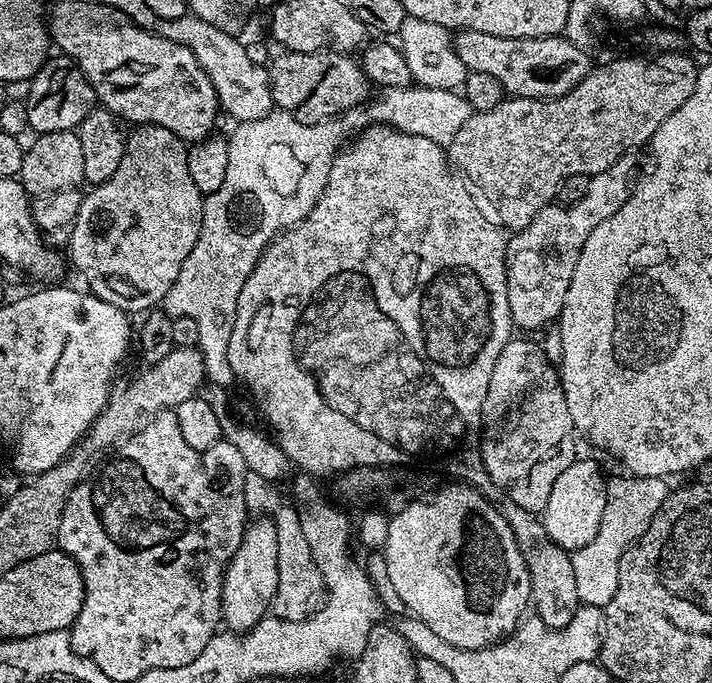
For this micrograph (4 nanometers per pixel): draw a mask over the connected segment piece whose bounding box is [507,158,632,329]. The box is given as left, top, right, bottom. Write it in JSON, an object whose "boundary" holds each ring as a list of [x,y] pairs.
{"boundary":[[[620,159],[611,168],[595,175],[587,183],[586,197],[570,206],[548,205],[530,226],[508,236],[508,297],[512,322],[517,329],[540,328],[559,317],[582,246],[595,226],[621,208],[631,191],[628,174],[632,164],[629,160]]]}

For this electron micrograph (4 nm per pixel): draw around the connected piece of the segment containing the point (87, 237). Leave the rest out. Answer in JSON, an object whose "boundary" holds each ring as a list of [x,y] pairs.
{"boundary":[[[140,126],[135,129],[137,132],[127,137],[124,146],[124,157],[122,162],[118,162],[118,170],[114,174],[114,178],[110,178],[105,184],[97,184],[91,189],[89,196],[85,195],[80,201],[80,209],[76,215],[76,219],[70,225],[70,233],[72,232],[72,260],[89,276],[92,280],[97,280],[100,284],[105,284],[113,297],[121,296],[122,299],[128,300],[126,308],[129,313],[139,313],[141,310],[151,309],[165,299],[168,291],[174,286],[174,282],[178,278],[179,271],[182,270],[182,264],[189,258],[190,252],[194,250],[195,243],[198,242],[200,231],[203,226],[203,208],[205,197],[198,190],[198,186],[194,186],[194,178],[190,178],[190,166],[188,165],[188,148],[184,141],[180,140],[170,130],[153,127]]]}

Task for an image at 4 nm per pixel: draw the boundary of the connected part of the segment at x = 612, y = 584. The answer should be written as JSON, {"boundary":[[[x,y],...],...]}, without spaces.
{"boundary":[[[627,478],[611,481],[608,505],[598,534],[586,546],[571,553],[574,578],[578,581],[578,598],[581,605],[604,609],[618,590],[618,566],[625,550],[648,529],[649,522],[668,498],[669,481],[664,478]]]}

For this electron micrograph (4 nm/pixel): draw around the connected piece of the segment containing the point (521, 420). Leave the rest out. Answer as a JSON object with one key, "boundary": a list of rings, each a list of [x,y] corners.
{"boundary":[[[513,338],[494,364],[487,386],[481,417],[492,424],[495,436],[485,439],[484,462],[491,478],[504,489],[518,506],[528,512],[543,513],[558,474],[576,459],[578,441],[559,369],[543,354],[539,346]]]}

